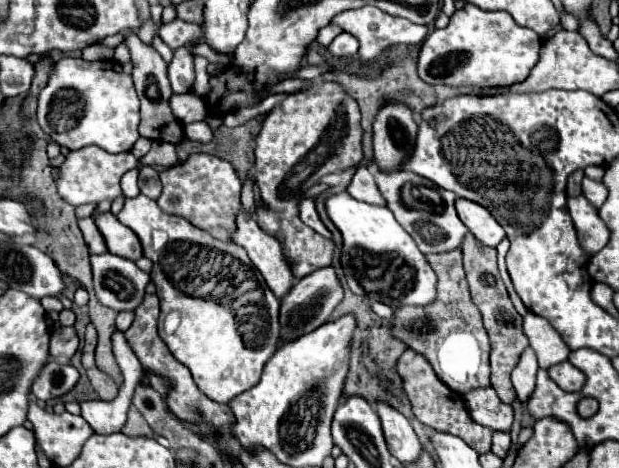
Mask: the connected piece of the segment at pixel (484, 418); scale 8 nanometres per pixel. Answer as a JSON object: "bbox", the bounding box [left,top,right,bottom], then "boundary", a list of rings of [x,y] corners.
{"bbox":[464,386,514,432],"boundary":[[[492,386],[478,388],[478,390],[464,394],[464,402],[466,402],[466,408],[474,422],[478,422],[486,428],[492,428],[492,430],[500,430],[500,432],[510,430],[512,420],[514,420],[512,406],[504,404],[496,396],[496,390]]]}

